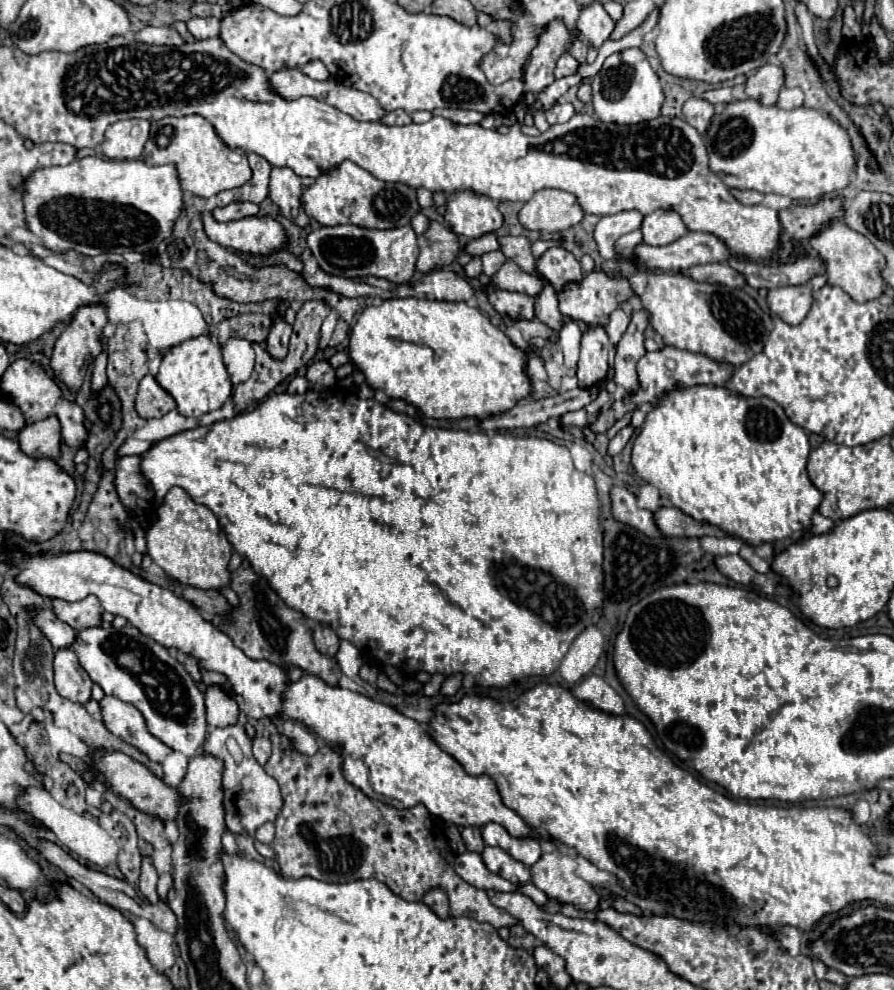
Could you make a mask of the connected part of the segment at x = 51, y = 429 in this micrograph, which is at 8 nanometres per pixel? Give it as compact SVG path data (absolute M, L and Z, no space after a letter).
M48 417L44 421L22 427L16 439L20 449L30 457L60 457L60 423L56 417Z

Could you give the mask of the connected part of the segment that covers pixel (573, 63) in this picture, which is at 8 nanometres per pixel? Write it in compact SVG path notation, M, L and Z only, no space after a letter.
M564 51L562 57L558 59L558 69L554 71L556 79L560 79L560 77L568 77L568 75L574 75L576 69L578 69L578 65L580 65L580 63L578 63L568 51Z

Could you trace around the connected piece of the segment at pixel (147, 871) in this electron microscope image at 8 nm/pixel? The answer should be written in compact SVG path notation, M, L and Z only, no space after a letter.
M150 857L142 859L142 875L140 875L140 891L142 895L150 901L150 903L158 903L158 893L156 893L156 881L158 881L158 873L154 869L154 863Z

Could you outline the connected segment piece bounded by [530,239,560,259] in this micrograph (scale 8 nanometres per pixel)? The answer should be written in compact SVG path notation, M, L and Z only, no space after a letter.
M538 239L538 241L532 243L530 251L532 251L534 259L540 259L544 255L544 251L550 249L550 247L554 247L554 245L560 245L560 241L544 241L544 239Z

